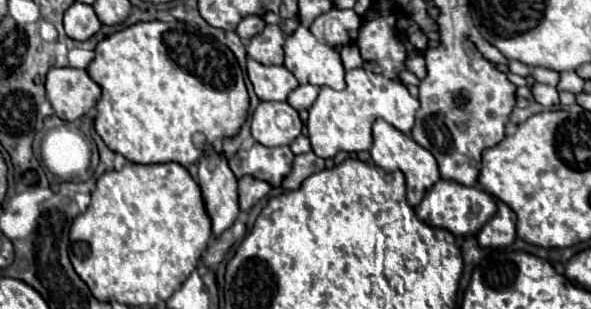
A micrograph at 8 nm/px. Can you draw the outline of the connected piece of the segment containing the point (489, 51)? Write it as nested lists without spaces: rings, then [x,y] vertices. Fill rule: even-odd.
[[[478,40],[476,42],[478,44],[478,48],[484,52],[484,56],[486,58],[490,58],[490,60],[494,60],[494,62],[498,62],[498,64],[506,64],[508,62],[508,58],[498,50],[498,48],[494,48],[494,46],[490,46],[488,42],[484,42],[484,40]]]

